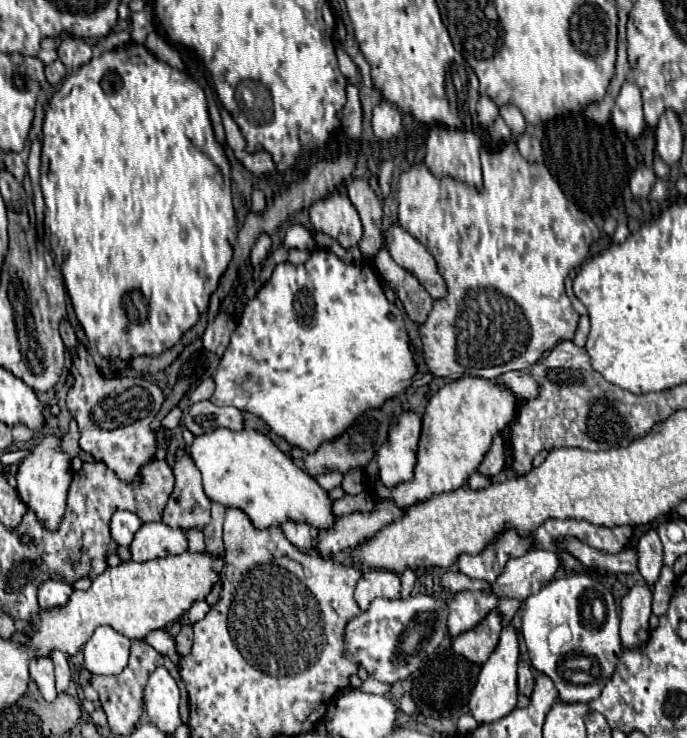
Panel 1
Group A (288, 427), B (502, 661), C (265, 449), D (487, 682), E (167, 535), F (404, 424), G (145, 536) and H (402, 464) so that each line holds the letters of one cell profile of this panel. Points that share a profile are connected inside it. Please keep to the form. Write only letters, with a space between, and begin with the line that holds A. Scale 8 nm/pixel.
A
B D
C
E G
F H

